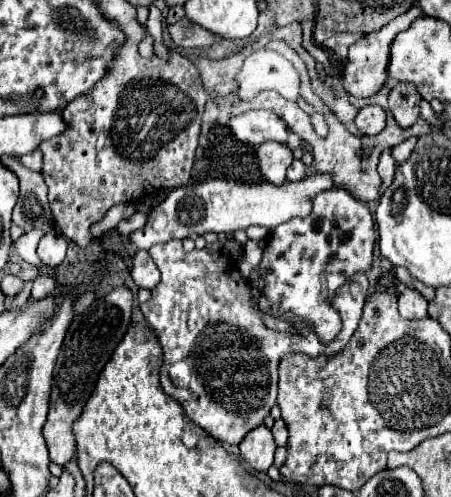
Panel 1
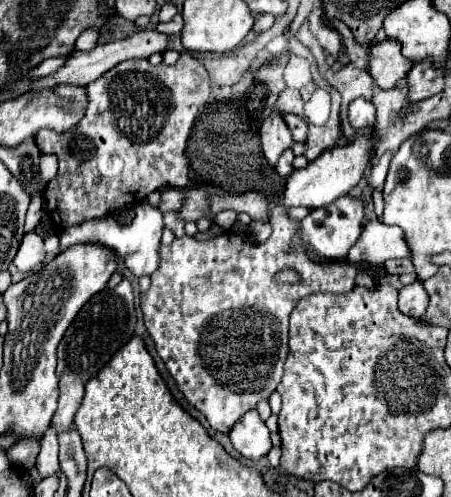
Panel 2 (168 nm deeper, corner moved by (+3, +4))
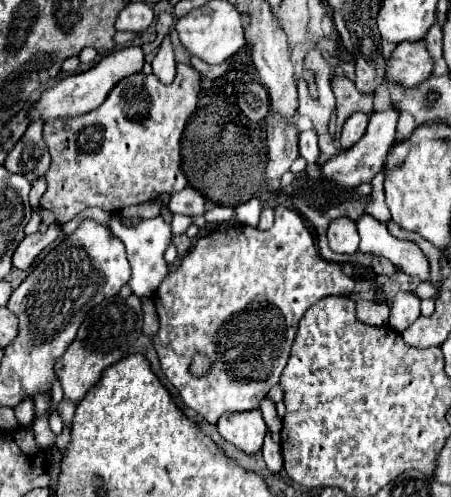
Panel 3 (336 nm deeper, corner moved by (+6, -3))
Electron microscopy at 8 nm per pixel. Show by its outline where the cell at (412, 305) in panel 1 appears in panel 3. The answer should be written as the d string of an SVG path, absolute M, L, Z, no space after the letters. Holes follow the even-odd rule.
M397 292L393 306L391 306L391 316L389 316L389 326L397 332L403 332L407 326L411 326L419 316L419 298L415 292Z

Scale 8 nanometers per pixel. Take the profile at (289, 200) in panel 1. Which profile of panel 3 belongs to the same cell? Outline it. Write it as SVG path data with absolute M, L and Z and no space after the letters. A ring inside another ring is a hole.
M387 108L385 112L373 112L367 132L363 134L363 138L353 144L349 150L339 150L339 154L335 154L333 158L329 158L323 166L321 166L321 180L333 182L339 188L355 188L363 182L371 182L373 176L379 172L379 168L383 168L383 162L391 150L391 144L395 140L395 124L397 124L399 114L393 112L393 108Z

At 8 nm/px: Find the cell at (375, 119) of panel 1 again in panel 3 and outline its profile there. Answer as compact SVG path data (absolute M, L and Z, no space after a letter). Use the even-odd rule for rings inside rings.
M353 112L353 114L347 118L345 126L343 126L343 132L341 132L341 138L339 138L341 148L353 146L353 144L365 134L367 122L369 122L369 114L365 114L365 112Z

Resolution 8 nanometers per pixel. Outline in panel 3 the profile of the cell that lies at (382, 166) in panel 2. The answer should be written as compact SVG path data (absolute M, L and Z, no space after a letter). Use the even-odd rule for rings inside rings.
M383 170L371 180L371 198L369 198L369 204L365 206L365 212L371 214L373 218L377 218L379 222L387 222L389 220L389 208L385 204L385 194L383 194L383 180L385 180L385 174Z

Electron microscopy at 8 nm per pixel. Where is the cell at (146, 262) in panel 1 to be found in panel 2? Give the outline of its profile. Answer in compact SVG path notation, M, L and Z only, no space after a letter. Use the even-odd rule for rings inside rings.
M142 201L136 205L134 219L130 225L118 225L116 219L112 215L108 215L108 217L100 217L100 221L84 221L84 225L68 227L68 229L60 231L58 237L60 237L60 249L66 249L66 247L76 245L76 243L86 243L86 241L106 243L124 259L124 263L132 275L142 277L142 275L152 275L160 265L160 253L158 251L160 251L162 231L164 231L162 213L154 207L150 207L146 201Z

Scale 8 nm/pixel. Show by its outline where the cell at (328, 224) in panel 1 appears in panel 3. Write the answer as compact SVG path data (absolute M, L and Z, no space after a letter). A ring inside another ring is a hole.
M349 218L333 220L327 228L327 240L329 240L329 248L333 252L341 252L341 254L357 252L359 234L357 234L355 222Z

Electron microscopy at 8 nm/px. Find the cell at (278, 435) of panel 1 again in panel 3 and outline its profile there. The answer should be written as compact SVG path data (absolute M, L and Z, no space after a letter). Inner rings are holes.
M263 400L263 402L261 402L261 412L263 412L263 420L265 420L269 432L271 432L271 434L277 434L277 432L281 430L281 420L279 420L279 416L277 416L277 412L275 412L273 402Z

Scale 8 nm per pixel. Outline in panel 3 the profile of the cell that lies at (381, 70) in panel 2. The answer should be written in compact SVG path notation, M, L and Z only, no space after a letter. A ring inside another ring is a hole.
M425 40L401 42L395 46L385 62L385 80L399 86L417 86L421 80L429 78L433 60L429 64L429 54L425 52Z

